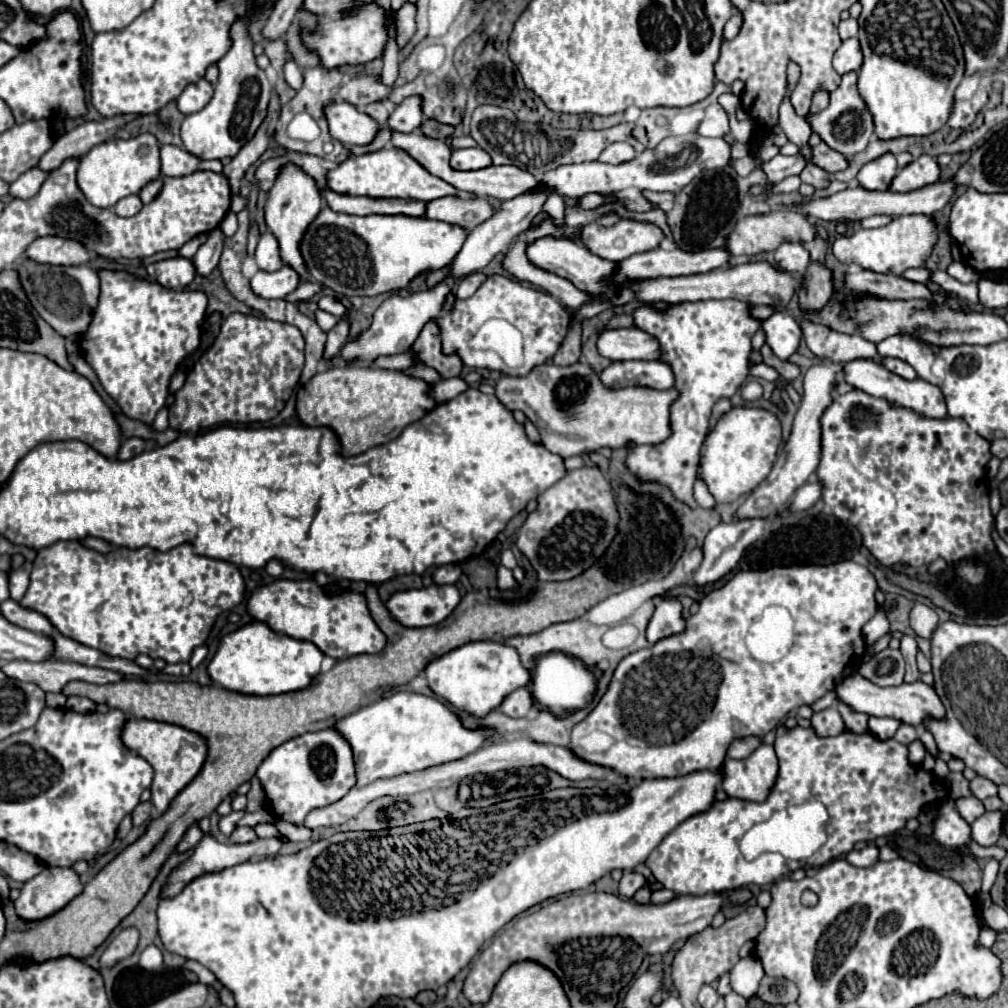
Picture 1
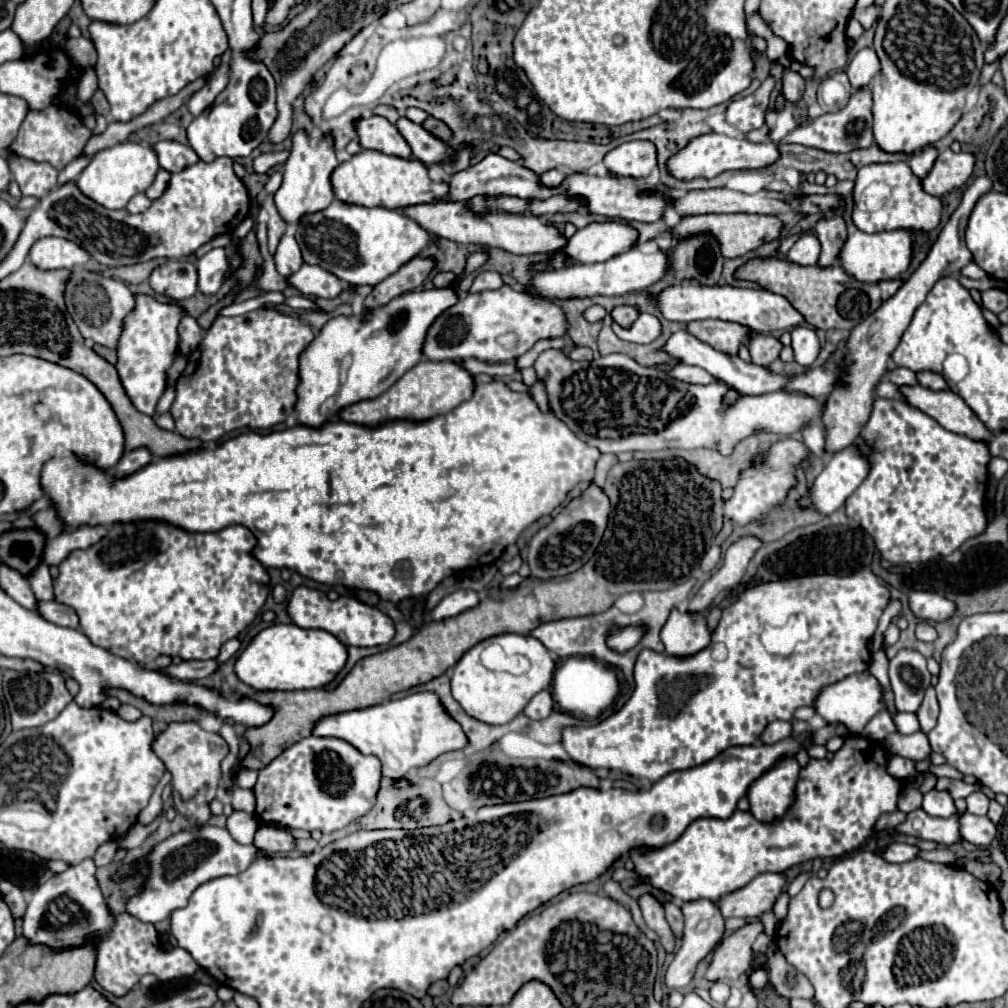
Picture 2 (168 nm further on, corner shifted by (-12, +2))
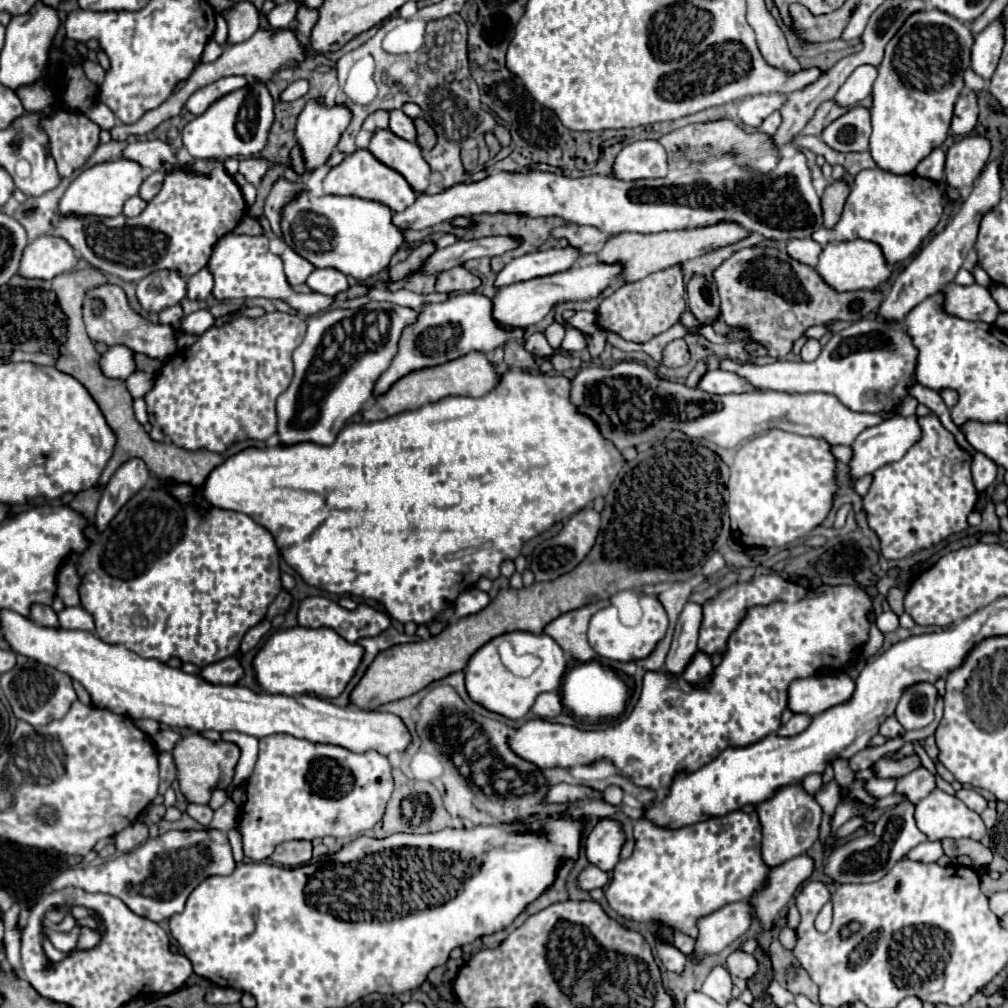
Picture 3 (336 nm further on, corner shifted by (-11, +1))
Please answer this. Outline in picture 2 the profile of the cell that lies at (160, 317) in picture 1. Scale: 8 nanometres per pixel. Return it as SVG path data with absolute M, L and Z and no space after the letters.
M135 293L135 307L123 319L123 329L117 341L117 363L115 369L119 379L137 407L145 415L155 415L157 403L167 387L167 371L173 365L179 351L179 323L187 315L185 307L175 303L161 303L151 295Z

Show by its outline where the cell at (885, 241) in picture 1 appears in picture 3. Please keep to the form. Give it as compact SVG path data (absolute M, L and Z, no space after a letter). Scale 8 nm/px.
M852 240L852 242L830 242L822 248L820 260L816 264L816 272L822 280L834 288L836 292L852 292L852 290L874 290L882 282L888 280L890 268L882 258L882 250L874 246L874 242Z

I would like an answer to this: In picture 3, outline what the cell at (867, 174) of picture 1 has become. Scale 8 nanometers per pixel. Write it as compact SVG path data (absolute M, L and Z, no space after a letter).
M870 168L856 176L838 224L834 228L822 227L816 230L811 238L822 247L830 242L848 242L856 238L874 242L882 248L886 264L892 266L906 260L922 246L922 242L940 222L942 212L944 196L932 180L920 178L916 174L896 176L886 174L880 168Z

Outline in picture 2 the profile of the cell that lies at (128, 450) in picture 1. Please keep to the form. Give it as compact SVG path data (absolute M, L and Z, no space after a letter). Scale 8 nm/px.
M139 447L139 449L127 451L127 453L121 457L121 461L115 465L113 473L115 473L117 477L125 477L125 475L129 475L129 473L135 473L137 469L141 469L143 465L147 465L147 463L151 463L151 461L153 461L151 451L145 449L145 447Z

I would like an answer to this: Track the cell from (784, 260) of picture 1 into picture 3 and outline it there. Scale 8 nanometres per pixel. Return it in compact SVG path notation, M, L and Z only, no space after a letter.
M804 238L804 240L790 240L786 250L794 260L808 264L808 266L816 266L822 246L818 242L814 242L812 238Z

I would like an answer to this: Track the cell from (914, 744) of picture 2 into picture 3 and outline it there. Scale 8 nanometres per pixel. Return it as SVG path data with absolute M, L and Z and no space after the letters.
M920 766L918 770L914 770L914 774L908 774L906 778L900 778L896 782L894 792L902 794L912 804L918 804L926 794L930 794L930 790L934 786L936 786L934 776L924 766Z

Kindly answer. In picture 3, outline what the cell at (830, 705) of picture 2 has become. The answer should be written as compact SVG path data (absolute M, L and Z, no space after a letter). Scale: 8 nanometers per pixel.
M844 672L800 678L788 686L788 708L794 714L816 716L838 702L846 702L852 692L854 680Z

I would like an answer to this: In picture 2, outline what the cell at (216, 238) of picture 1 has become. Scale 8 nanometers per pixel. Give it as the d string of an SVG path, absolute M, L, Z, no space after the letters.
M215 247L207 255L203 255L197 261L197 273L199 273L199 291L205 295L213 295L223 285L225 273L227 273L227 249Z

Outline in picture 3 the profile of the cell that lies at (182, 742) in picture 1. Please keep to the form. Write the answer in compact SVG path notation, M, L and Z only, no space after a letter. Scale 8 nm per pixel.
M192 732L192 734L186 734L176 744L172 754L174 754L174 762L178 766L180 790L184 792L186 800L194 802L194 804L208 804L208 800L216 788L220 788L220 790L230 788L232 778L234 778L234 768L240 758L240 748L232 742L222 742L222 740L212 742L212 740L202 738L200 734Z

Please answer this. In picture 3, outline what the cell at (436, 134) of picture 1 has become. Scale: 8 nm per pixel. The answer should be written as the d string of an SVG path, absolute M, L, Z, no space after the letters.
M416 118L414 124L416 124L416 144L418 144L420 148L426 148L426 150L434 148L436 134L434 134L432 126L430 126L424 118Z

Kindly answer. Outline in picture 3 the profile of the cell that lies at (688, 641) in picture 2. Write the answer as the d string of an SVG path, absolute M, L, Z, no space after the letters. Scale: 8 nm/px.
M698 652L694 656L694 662L690 662L690 666L686 668L686 674L684 674L684 680L692 686L706 686L708 680L710 680L710 674L712 674L712 662L710 662L710 656L708 654L702 654Z

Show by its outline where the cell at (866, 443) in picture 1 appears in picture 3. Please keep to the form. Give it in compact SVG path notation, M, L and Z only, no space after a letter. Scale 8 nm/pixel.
M936 414L918 420L922 422L922 438L902 460L890 462L874 472L874 482L862 500L868 524L878 534L882 556L888 560L906 558L966 530L966 516L978 500L970 476L972 456L958 446Z

